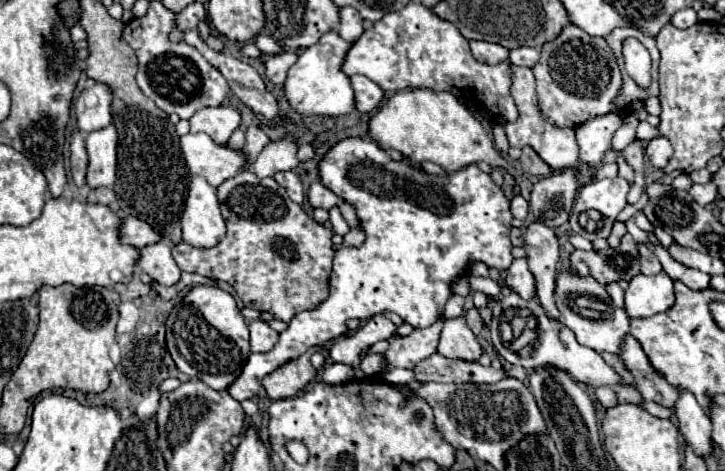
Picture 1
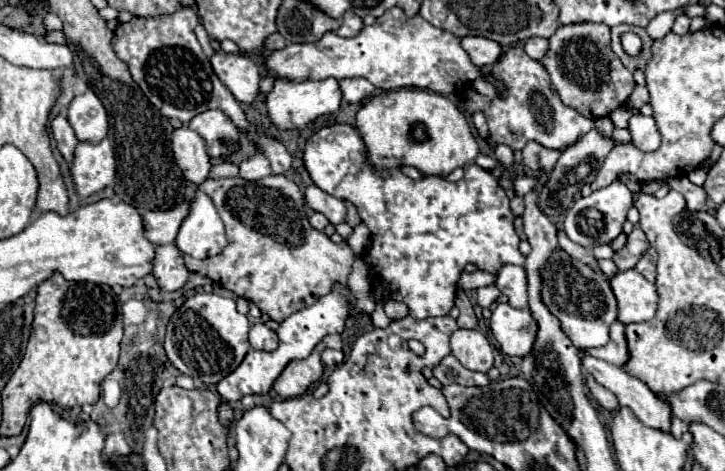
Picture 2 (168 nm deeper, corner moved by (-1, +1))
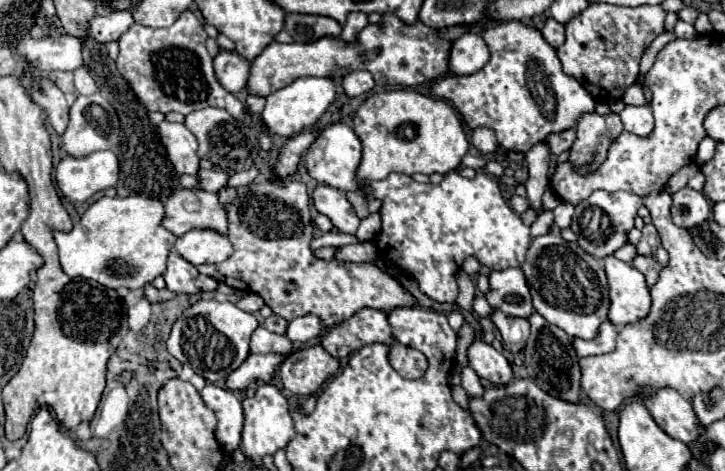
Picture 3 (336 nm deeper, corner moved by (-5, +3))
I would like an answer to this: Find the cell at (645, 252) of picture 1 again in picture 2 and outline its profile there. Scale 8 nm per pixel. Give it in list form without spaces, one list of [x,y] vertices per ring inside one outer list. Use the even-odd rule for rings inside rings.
[[[648,249],[646,255],[642,255],[642,259],[636,263],[636,271],[640,275],[644,275],[648,281],[656,281],[656,251]]]

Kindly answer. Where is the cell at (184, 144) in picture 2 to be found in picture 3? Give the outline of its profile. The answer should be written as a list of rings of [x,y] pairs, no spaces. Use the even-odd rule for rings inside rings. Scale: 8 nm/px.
[[[162,121],[158,125],[158,131],[174,169],[178,173],[196,175],[200,169],[196,137],[182,123],[170,123],[170,121]]]

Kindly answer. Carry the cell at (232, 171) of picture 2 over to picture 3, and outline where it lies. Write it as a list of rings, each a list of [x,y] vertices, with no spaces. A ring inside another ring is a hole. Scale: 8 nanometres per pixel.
[[[202,169],[198,173],[200,177],[200,189],[204,191],[218,191],[220,187],[224,187],[228,183],[228,173],[222,169]]]

